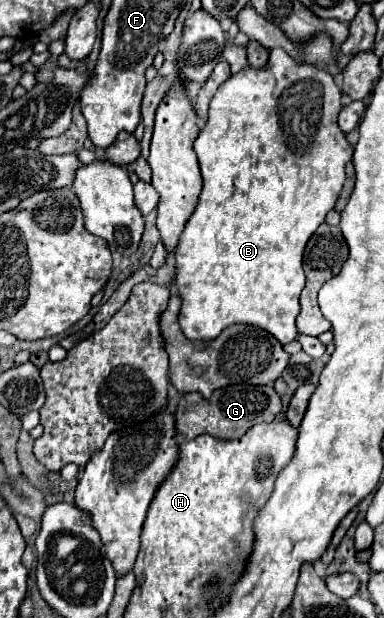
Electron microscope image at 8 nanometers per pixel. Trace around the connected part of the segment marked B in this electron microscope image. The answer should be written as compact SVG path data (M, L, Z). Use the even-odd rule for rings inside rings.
M272 49L269 54L267 70L251 70L245 68L243 72L231 76L213 96L209 106L209 120L205 128L199 132L195 140L195 152L199 158L199 170L203 178L203 188L197 200L197 206L193 214L189 216L183 234L179 236L177 248L175 248L175 288L181 296L181 310L179 310L179 324L183 334L193 342L209 342L217 338L227 326L231 324L251 324L257 328L267 330L273 334L281 344L287 344L297 338L295 318L301 310L299 306L299 294L305 286L305 272L303 270L303 250L311 234L317 230L317 226L325 220L325 214L335 206L337 196L345 182L345 164L353 156L353 146L347 142L345 134L341 132L337 124L337 116L341 112L341 90L335 84L333 76L325 70L311 68L311 66L297 66L297 62L285 54L282 49Z

